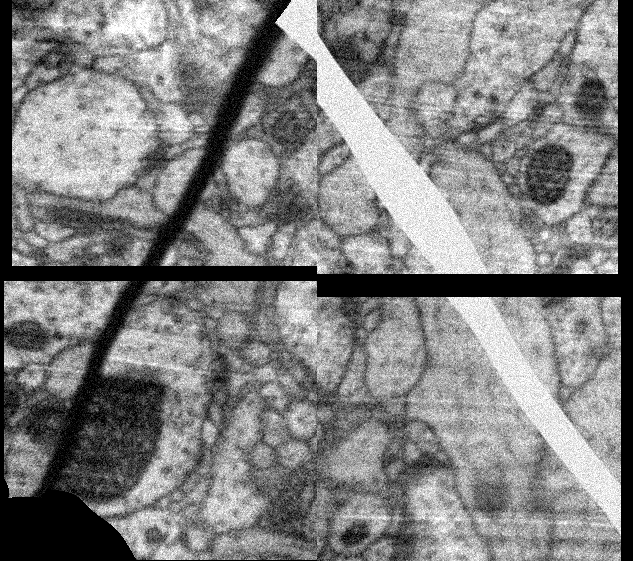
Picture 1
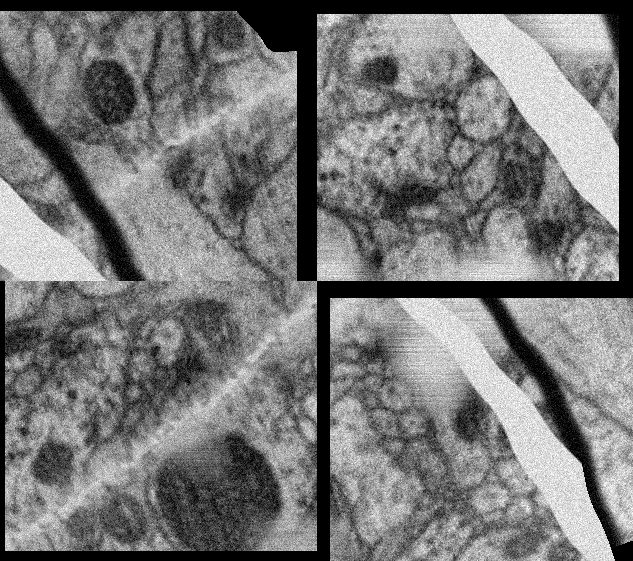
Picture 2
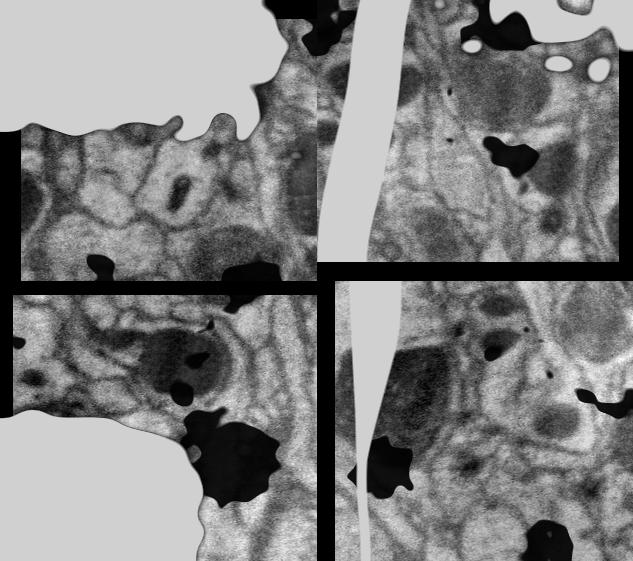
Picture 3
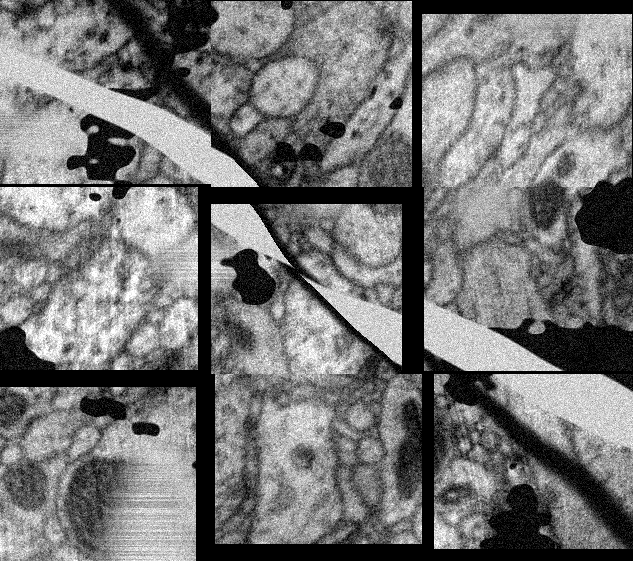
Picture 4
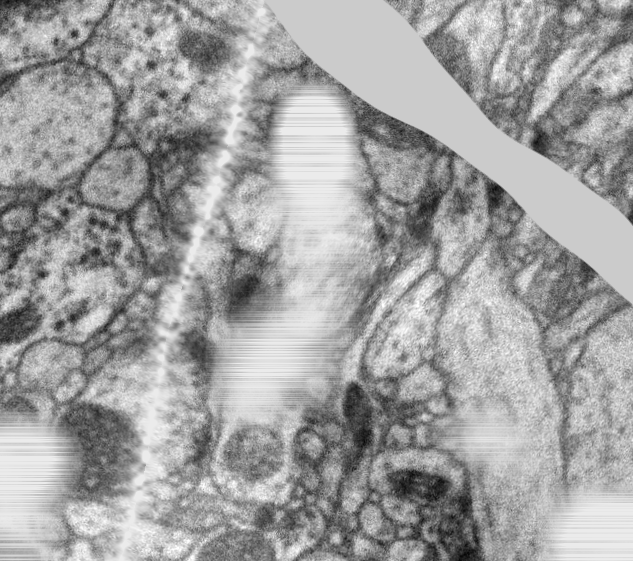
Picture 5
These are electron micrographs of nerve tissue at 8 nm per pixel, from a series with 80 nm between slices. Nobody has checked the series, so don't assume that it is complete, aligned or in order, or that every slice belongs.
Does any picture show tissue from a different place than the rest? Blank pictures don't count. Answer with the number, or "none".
3

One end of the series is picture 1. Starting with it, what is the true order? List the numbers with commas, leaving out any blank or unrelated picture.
1, 2, 4, 5

